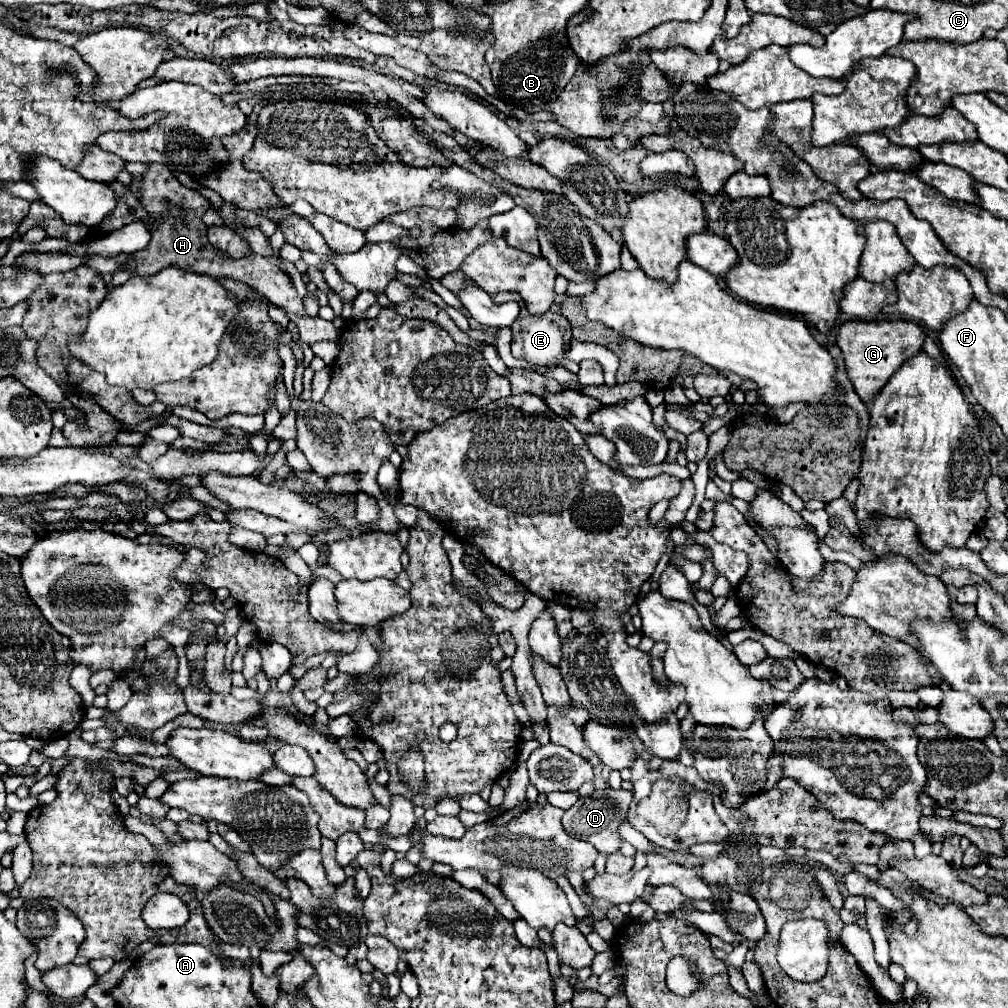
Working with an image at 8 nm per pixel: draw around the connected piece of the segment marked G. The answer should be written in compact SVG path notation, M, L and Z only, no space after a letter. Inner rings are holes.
M849 320L839 326L837 346L843 352L847 376L853 382L855 392L867 406L871 406L875 394L887 384L891 374L907 358L911 358L915 352L921 350L923 338L925 338L925 334L923 334L921 326L913 320L895 320L895 322L891 322L891 320L875 320L875 322Z

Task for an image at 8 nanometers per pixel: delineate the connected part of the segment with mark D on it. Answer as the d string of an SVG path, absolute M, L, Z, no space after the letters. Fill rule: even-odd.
M599 788L593 794L579 798L565 814L563 814L563 828L569 836L575 840L585 840L591 842L599 852L603 854L613 854L619 850L621 836L617 832L617 824L625 820L627 808L631 802L631 792L629 790L613 790L613 788Z

